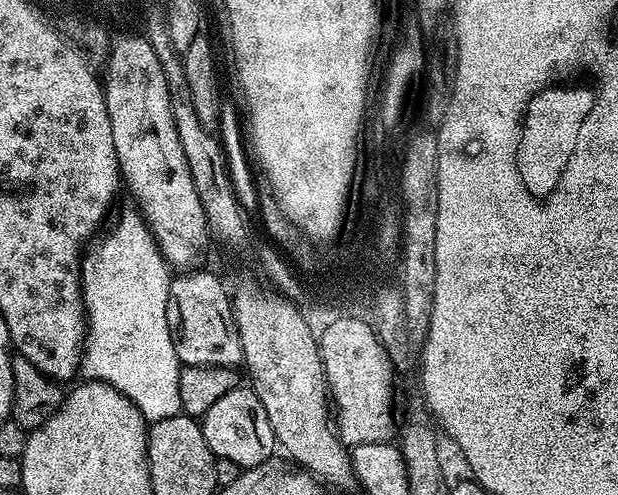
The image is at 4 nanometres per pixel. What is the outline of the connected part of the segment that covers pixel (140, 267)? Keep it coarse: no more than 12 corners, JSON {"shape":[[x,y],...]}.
{"shape":[[138,211],[81,266],[85,372],[144,420],[177,415],[151,340],[169,265]]}

